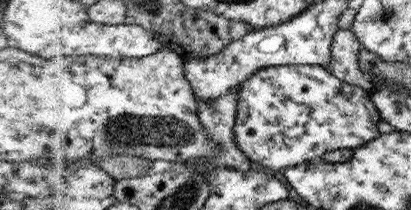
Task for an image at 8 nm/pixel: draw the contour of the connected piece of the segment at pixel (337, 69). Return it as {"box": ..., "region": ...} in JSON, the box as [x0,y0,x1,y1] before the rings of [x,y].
{"box":[326,30,375,90],"region":[[[339,30],[334,35],[332,51],[330,52],[330,65],[326,67],[337,79],[344,83],[356,85],[361,89],[373,90],[375,85],[370,78],[365,78],[363,72],[358,68],[358,55],[361,44],[350,30]]]}

